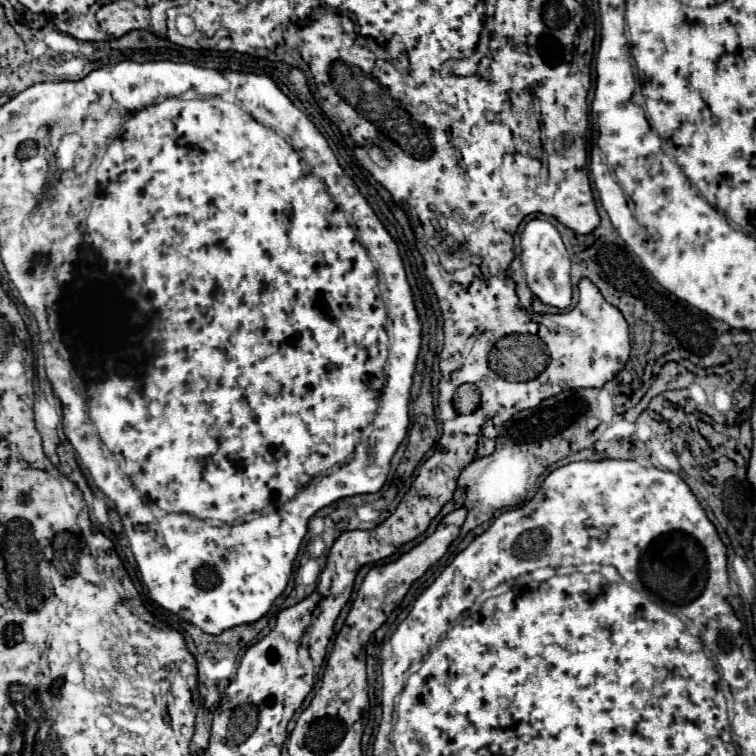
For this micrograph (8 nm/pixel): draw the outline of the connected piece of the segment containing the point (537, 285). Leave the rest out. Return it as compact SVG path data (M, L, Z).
M532 219L522 231L522 267L526 271L526 281L532 293L546 305L566 309L572 301L572 283L570 283L570 259L562 243L558 229L546 219Z

